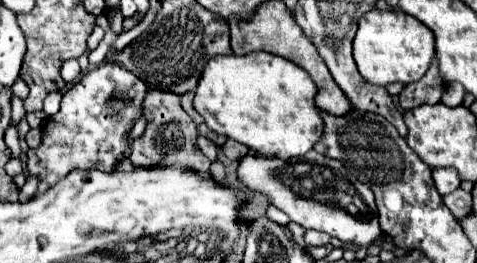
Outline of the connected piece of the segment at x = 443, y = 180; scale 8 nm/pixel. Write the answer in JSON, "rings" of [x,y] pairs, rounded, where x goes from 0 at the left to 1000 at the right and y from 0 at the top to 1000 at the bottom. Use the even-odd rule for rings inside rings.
{"rings":[[[908,639],[908,692],[925,745],[958,722],[966,700],[954,639]]]}

